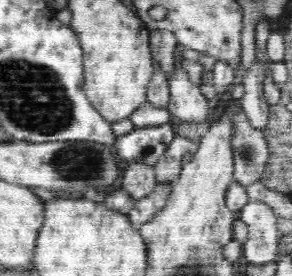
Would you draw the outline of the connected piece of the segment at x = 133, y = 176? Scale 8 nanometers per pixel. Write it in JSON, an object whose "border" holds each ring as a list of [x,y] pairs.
{"border":[[[132,163],[123,166],[119,187],[123,188],[134,200],[148,196],[157,184],[153,166]]]}

